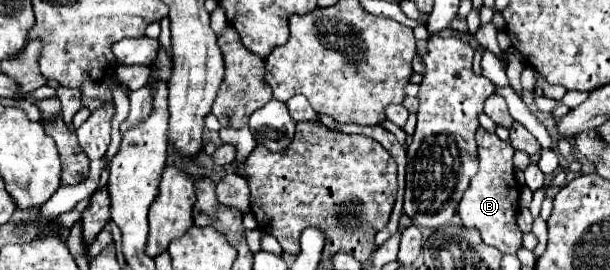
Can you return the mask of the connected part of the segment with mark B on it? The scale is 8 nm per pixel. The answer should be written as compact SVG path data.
M477 128L477 146L479 146L479 170L471 178L469 188L465 190L459 202L461 222L469 228L477 228L485 244L495 246L503 254L515 254L521 248L521 230L517 228L517 206L519 206L519 182L513 172L513 146L509 140L499 140L497 134L491 134L483 128Z

